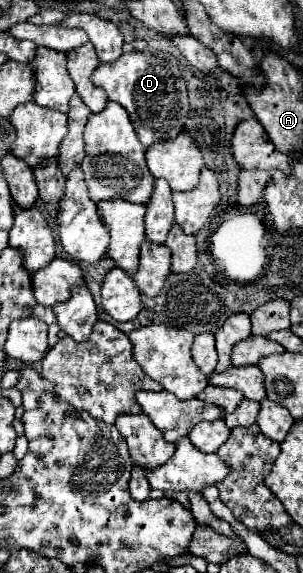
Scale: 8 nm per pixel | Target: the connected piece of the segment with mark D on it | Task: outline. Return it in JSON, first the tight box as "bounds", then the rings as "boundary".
{"bounds":[91,47,249,171],"boundary":[[[177,47],[171,53],[123,53],[115,63],[101,63],[91,79],[111,101],[127,109],[139,141],[145,147],[157,139],[173,139],[177,129],[185,131],[199,145],[205,165],[213,171],[225,169],[225,149],[231,145],[231,135],[239,121],[249,119],[249,105],[241,95],[239,81],[219,67],[215,73],[203,73],[185,65]]]}

